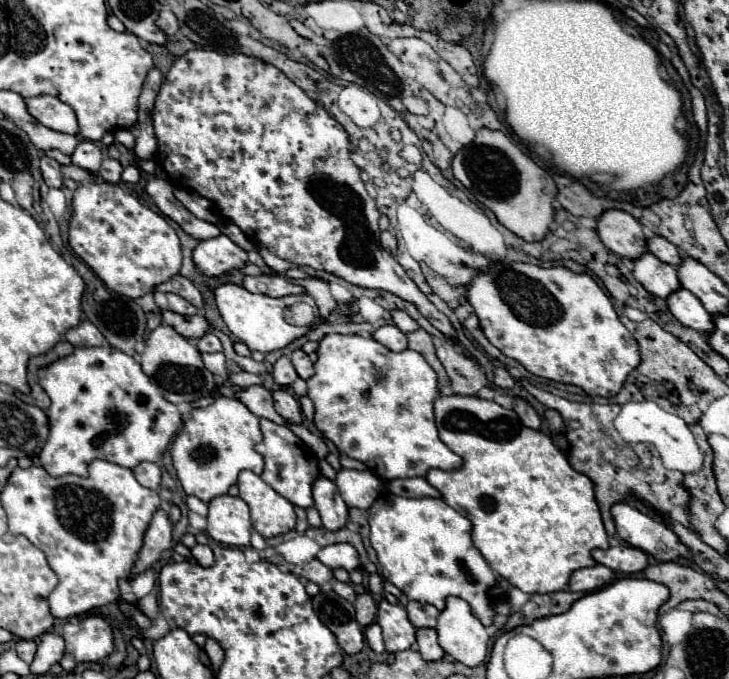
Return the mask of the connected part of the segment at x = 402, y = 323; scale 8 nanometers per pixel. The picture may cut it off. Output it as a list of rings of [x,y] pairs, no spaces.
[[[391,311],[391,315],[393,315],[393,321],[395,321],[395,325],[403,331],[403,333],[413,333],[413,331],[417,331],[419,329],[419,325],[417,325],[417,321],[413,319],[413,317],[409,317],[405,311]]]

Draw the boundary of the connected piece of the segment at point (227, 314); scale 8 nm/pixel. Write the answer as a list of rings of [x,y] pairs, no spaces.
[[[223,283],[215,289],[215,303],[219,307],[219,313],[225,321],[225,325],[229,327],[229,331],[239,339],[243,341],[251,351],[275,351],[275,349],[281,349],[285,345],[289,345],[291,341],[303,337],[311,325],[295,325],[289,321],[287,317],[287,311],[291,305],[295,303],[307,303],[311,309],[313,309],[313,315],[317,317],[317,305],[315,301],[309,297],[309,295],[287,295],[287,297],[267,297],[267,295],[261,295],[261,293],[251,293],[247,291],[243,285],[235,285],[235,283]]]

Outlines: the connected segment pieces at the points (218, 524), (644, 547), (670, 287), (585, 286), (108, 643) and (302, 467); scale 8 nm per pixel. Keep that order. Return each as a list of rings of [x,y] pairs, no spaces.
[[[219,495],[209,501],[207,533],[221,545],[247,547],[253,523],[249,507],[241,497]]]
[[[627,503],[613,505],[611,513],[615,517],[617,533],[629,545],[653,555],[659,561],[677,561],[679,557],[693,561],[689,549],[667,527],[667,523],[649,517]]]
[[[651,251],[643,253],[643,257],[637,257],[633,265],[633,277],[655,297],[665,299],[681,287],[675,267],[659,261]]]
[[[497,261],[493,263],[491,267],[487,269],[479,269],[473,277],[473,281],[467,285],[467,299],[475,311],[475,315],[479,317],[479,325],[485,333],[485,337],[503,353],[507,355],[509,359],[515,359],[519,361],[527,371],[531,371],[533,375],[537,377],[545,377],[545,379],[551,379],[551,381],[557,381],[557,383],[569,383],[569,385],[575,385],[575,387],[581,387],[587,395],[591,397],[615,397],[627,375],[639,365],[641,357],[639,357],[639,345],[637,341],[631,337],[631,333],[627,331],[627,327],[621,323],[619,315],[615,313],[613,305],[611,305],[611,299],[603,293],[603,289],[595,283],[595,279],[589,275],[589,273],[573,273],[571,269],[567,267],[539,267],[539,265],[533,265],[533,263],[503,263],[503,261]]]
[[[97,615],[83,617],[81,621],[67,621],[61,627],[61,637],[65,639],[65,647],[75,655],[79,663],[99,663],[113,651],[113,629],[103,617]]]
[[[261,419],[261,431],[263,431],[263,441],[255,447],[257,453],[261,453],[263,459],[265,459],[265,469],[261,473],[261,479],[267,485],[271,485],[281,497],[291,501],[293,505],[303,507],[303,509],[311,507],[313,505],[311,485],[317,479],[317,475],[319,475],[319,459],[285,425],[277,425],[277,423],[269,421],[269,419]]]

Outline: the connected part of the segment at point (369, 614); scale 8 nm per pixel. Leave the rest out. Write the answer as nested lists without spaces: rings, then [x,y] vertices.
[[[361,593],[361,595],[357,595],[355,609],[357,609],[357,621],[359,621],[359,625],[367,627],[367,625],[371,625],[371,623],[375,621],[377,603],[373,601],[371,593]]]

